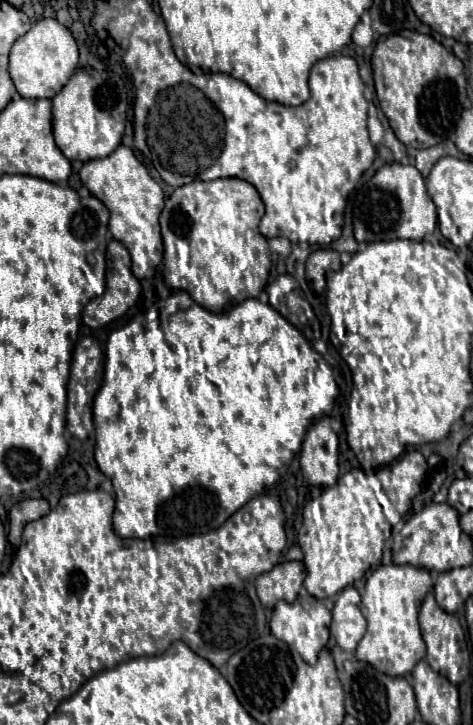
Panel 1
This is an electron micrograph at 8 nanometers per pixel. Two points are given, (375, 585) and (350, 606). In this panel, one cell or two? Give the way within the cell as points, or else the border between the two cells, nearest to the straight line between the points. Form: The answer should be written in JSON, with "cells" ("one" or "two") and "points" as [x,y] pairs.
{"cells":"two","points":[[353,653],[356,651],[362,636],[364,636],[367,630],[367,620],[360,610],[361,594]]}

